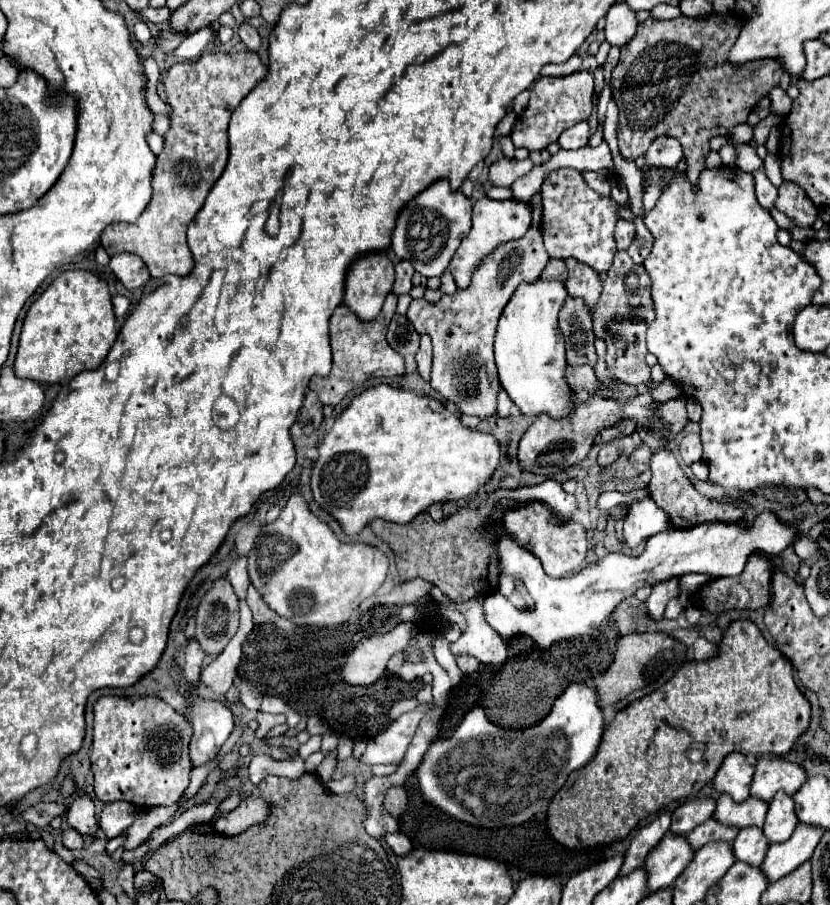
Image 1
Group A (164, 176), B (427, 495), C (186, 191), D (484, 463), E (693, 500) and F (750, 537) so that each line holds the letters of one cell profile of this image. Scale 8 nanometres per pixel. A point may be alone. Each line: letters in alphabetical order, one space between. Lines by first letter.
A C
B D
E
F

